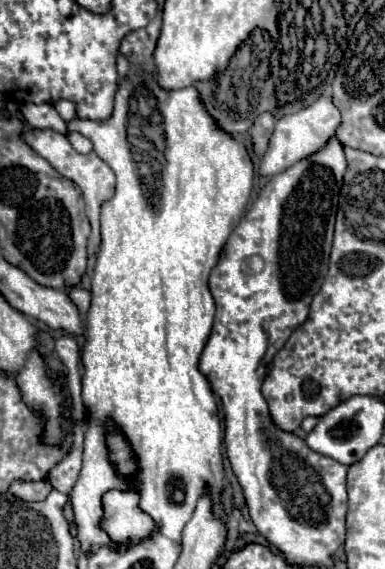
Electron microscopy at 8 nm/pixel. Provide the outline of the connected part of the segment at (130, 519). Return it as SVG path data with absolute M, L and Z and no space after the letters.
M109 490L105 494L105 532L113 542L141 542L153 532L153 520L137 506L137 494L121 494L121 490Z

